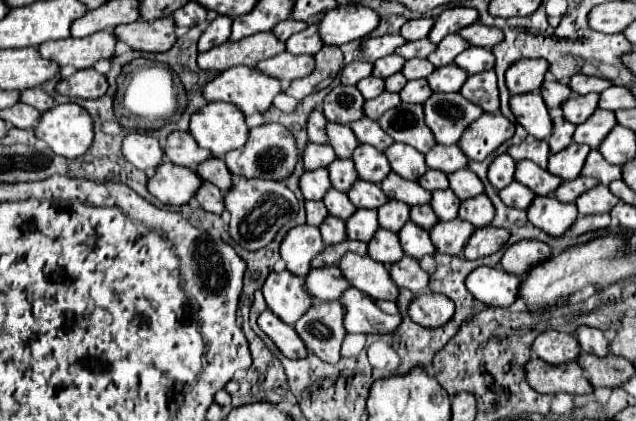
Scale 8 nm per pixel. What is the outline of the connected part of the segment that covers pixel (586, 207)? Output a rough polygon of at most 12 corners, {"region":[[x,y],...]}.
{"region":[[603,185],[583,193],[579,215],[609,213],[619,199]]}

